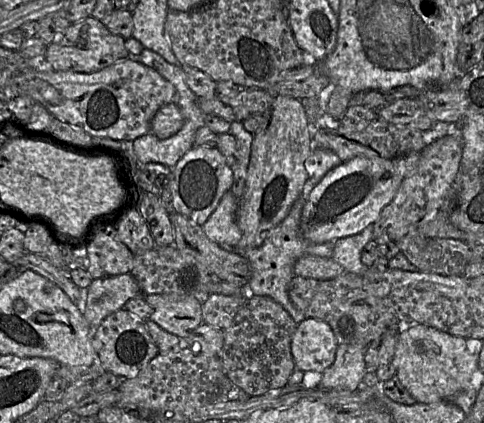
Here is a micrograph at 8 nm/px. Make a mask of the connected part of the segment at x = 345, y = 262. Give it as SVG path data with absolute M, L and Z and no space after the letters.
M367 226L358 234L334 241L332 259L340 264L346 272L363 275L369 268L361 261L363 247L373 239L373 227Z

